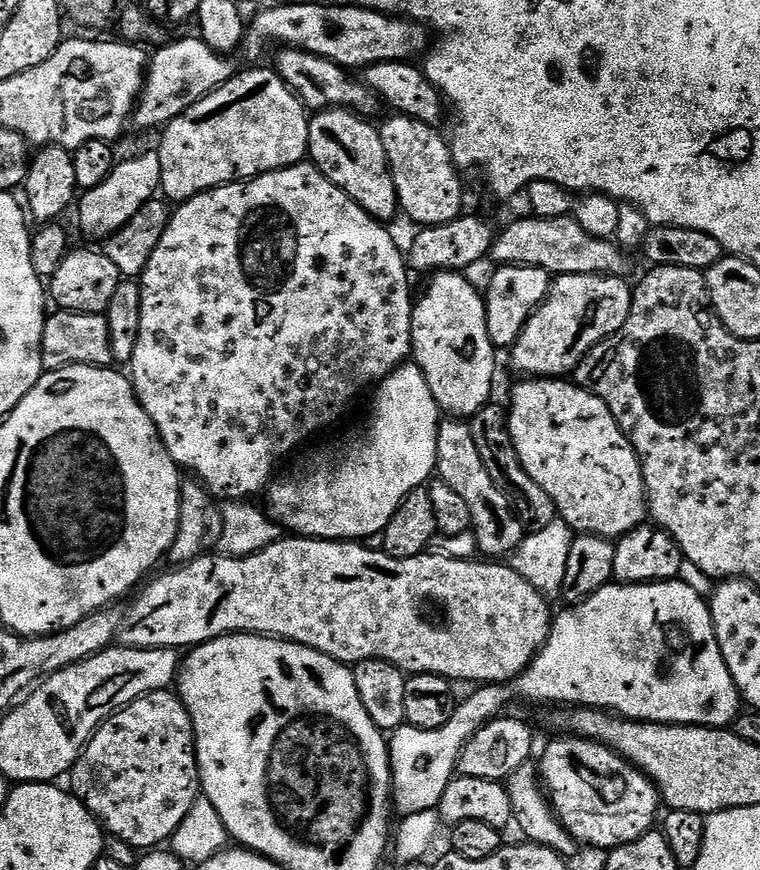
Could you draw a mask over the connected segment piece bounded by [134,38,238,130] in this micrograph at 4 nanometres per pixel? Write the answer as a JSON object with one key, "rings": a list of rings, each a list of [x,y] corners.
{"rings":[[[199,38],[176,40],[156,53],[151,53],[146,64],[144,90],[134,113],[134,124],[140,128],[163,129],[171,120],[178,118],[190,106],[198,103],[216,88],[221,88],[231,76],[236,75],[237,65],[231,64],[227,55],[210,50]]]}

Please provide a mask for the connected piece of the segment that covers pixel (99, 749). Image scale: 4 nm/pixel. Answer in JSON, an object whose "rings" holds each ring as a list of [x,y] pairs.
{"rings":[[[175,691],[147,692],[134,702],[112,713],[90,738],[70,773],[70,791],[91,810],[105,833],[122,838],[131,848],[156,850],[171,841],[182,818],[201,795],[200,768],[196,764],[196,736],[186,706]]]}

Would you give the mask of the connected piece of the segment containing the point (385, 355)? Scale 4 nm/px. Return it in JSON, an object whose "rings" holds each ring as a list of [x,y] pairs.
{"rings":[[[301,162],[289,168],[279,168],[261,176],[253,176],[251,180],[235,184],[223,184],[220,188],[212,188],[208,192],[200,192],[194,198],[183,201],[177,208],[180,209],[177,212],[175,209],[169,215],[166,234],[162,234],[162,239],[158,242],[157,248],[154,249],[154,254],[150,254],[150,262],[146,262],[146,270],[138,278],[138,283],[142,290],[142,324],[138,329],[138,346],[134,350],[134,358],[130,365],[132,388],[136,392],[136,397],[142,406],[142,410],[146,410],[146,414],[150,414],[150,422],[154,422],[154,426],[158,430],[158,434],[162,438],[170,458],[176,463],[177,468],[199,480],[213,497],[219,498],[219,496],[224,496],[223,499],[225,501],[244,502],[249,499],[247,496],[256,496],[260,491],[261,495],[273,483],[274,477],[277,475],[277,473],[275,474],[276,467],[279,466],[280,460],[286,459],[299,444],[306,443],[311,436],[316,436],[319,432],[326,431],[331,424],[338,423],[351,410],[352,403],[359,398],[360,391],[363,388],[375,389],[381,380],[384,380],[397,366],[405,363],[412,356],[414,292],[412,296],[412,288],[408,285],[410,269],[406,263],[406,256],[402,248],[396,245],[395,238],[384,229],[387,227],[381,221],[374,219],[366,210],[362,210],[362,206],[358,206],[358,202],[354,202],[341,188],[334,186],[334,182],[330,182],[330,178],[323,176],[317,170],[316,165],[311,162]]]}

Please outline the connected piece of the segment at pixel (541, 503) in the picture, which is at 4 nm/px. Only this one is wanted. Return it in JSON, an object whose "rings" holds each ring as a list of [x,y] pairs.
{"rings":[[[489,402],[482,410],[478,410],[475,416],[471,417],[472,433],[474,443],[478,445],[478,454],[490,473],[494,486],[506,494],[506,498],[512,503],[521,520],[524,521],[525,529],[535,530],[550,526],[558,518],[558,513],[550,494],[526,474],[522,462],[518,458],[518,450],[514,450],[514,442],[510,438],[508,429],[508,414],[503,407],[499,408],[496,402]]]}

